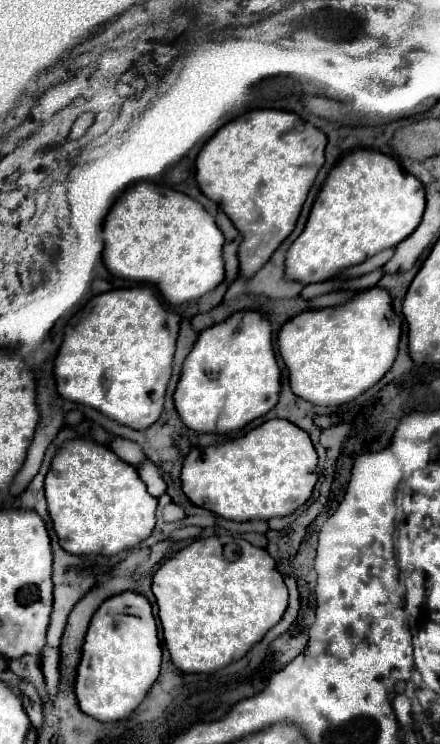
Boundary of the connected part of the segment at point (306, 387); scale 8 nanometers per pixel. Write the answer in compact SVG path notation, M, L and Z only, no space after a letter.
M368 288L354 294L348 302L322 310L306 310L288 320L278 336L280 354L290 370L292 392L318 406L346 404L372 388L394 364L400 342L400 318L392 310L392 298L384 288Z

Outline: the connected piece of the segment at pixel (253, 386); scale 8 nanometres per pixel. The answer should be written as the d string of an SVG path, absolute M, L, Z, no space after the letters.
M240 310L228 316L224 322L214 324L200 332L198 342L184 360L182 376L178 380L174 402L182 422L196 432L230 432L246 426L258 416L272 410L280 394L280 368L276 364L274 346L272 346L272 324L252 310Z

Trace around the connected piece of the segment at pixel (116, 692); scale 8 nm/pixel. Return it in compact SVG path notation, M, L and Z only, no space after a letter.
M126 590L110 596L92 614L82 644L74 692L78 706L100 722L126 718L146 696L160 672L162 650L156 620L146 596Z

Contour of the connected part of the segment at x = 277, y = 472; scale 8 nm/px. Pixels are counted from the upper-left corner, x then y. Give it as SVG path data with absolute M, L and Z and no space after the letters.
M274 418L264 422L262 426L250 430L248 434L228 440L224 444L214 444L206 448L192 448L190 454L184 458L182 466L182 488L184 494L196 504L202 506L222 518L244 522L244 520L270 520L274 516L288 516L298 506L302 506L314 490L318 480L316 474L318 456L312 446L310 436L298 428L296 424Z

